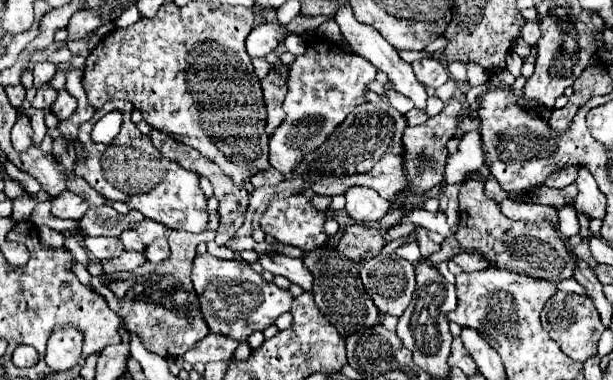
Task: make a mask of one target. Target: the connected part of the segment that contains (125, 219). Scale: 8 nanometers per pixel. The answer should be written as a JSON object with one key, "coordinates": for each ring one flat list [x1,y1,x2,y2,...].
{"coordinates":[[111,206,101,208,89,208,85,216,79,220,83,232,87,236,119,236,125,228,129,228,133,222,141,222,143,214,137,210,131,210,127,216,115,212]]}

